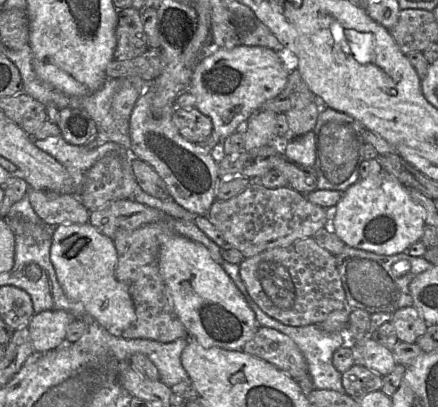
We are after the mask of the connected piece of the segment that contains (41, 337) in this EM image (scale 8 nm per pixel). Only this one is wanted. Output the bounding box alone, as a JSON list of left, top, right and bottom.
[28,310,74,354]

